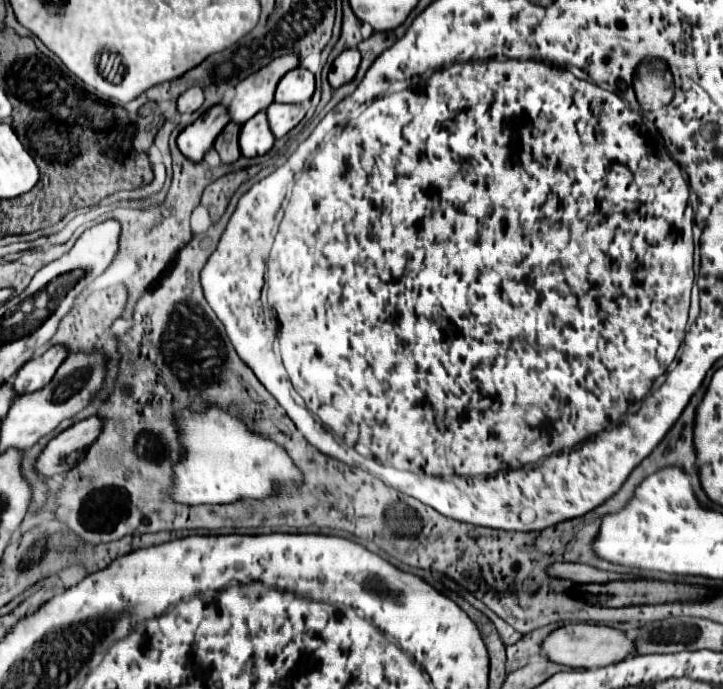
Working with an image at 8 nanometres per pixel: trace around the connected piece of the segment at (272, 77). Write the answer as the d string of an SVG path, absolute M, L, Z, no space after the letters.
M285 55L283 59L275 59L275 63L269 63L267 67L259 69L255 75L249 75L235 87L235 97L227 105L231 123L243 125L259 111L267 109L273 103L273 93L281 77L295 69L299 65L299 59L295 55Z

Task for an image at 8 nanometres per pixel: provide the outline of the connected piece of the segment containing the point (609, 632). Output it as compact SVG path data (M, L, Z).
M577 623L577 625L567 625L551 631L541 641L541 651L551 663L557 663L557 665L567 665L571 669L597 669L631 657L631 639L627 637L627 633L613 627Z

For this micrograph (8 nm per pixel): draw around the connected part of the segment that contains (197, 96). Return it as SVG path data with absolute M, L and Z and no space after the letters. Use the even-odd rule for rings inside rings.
M189 87L177 101L177 109L179 113L195 113L205 101L203 89L201 87Z

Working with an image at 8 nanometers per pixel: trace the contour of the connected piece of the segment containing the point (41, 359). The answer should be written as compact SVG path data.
M53 345L41 351L41 355L35 355L35 359L29 359L29 363L19 369L13 381L13 391L17 395L23 395L27 391L39 391L53 379L57 367L65 357L67 349L63 345Z

